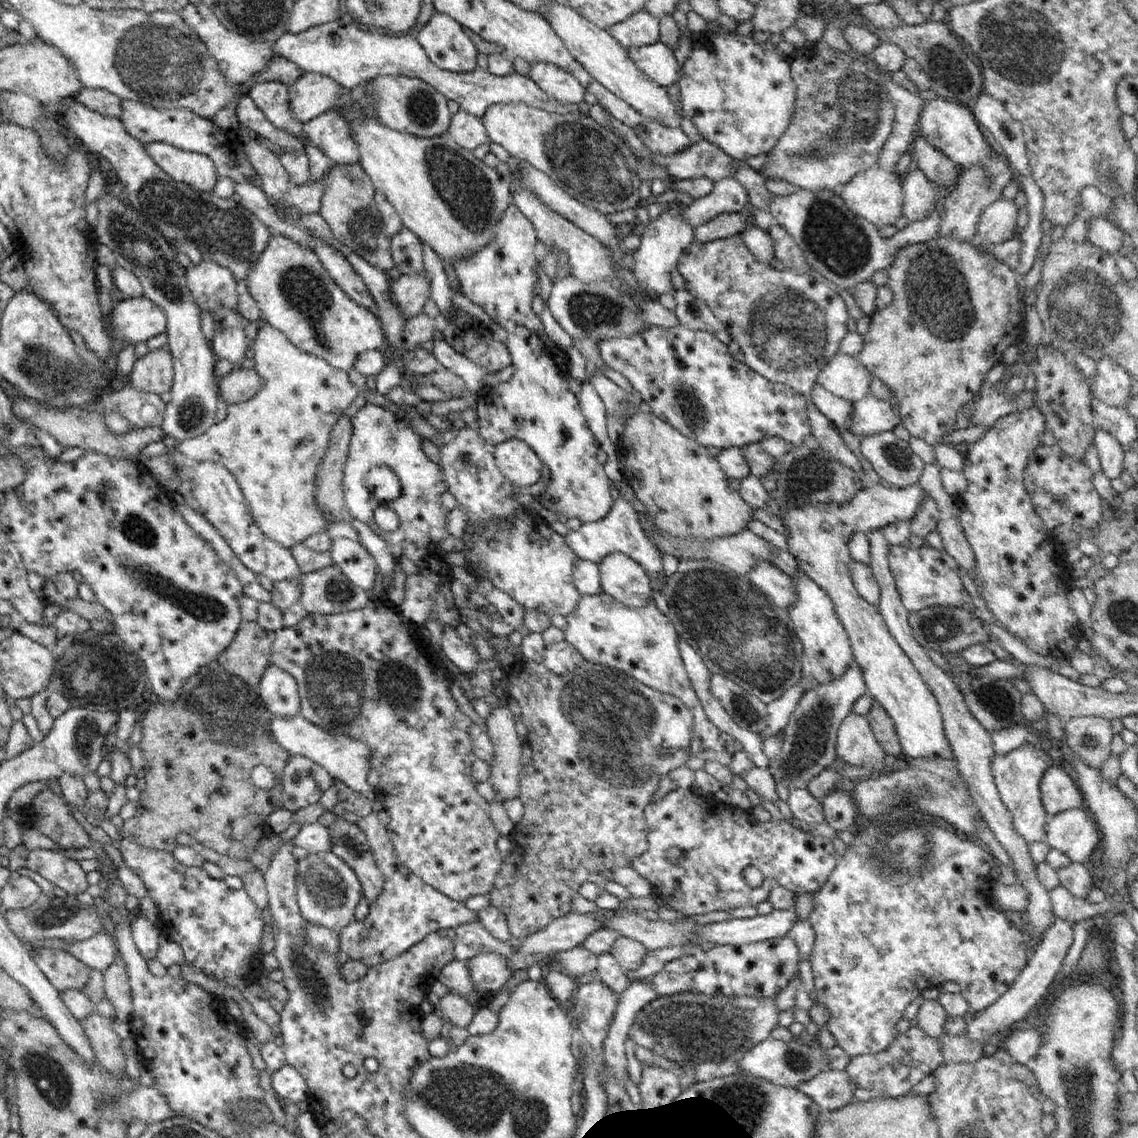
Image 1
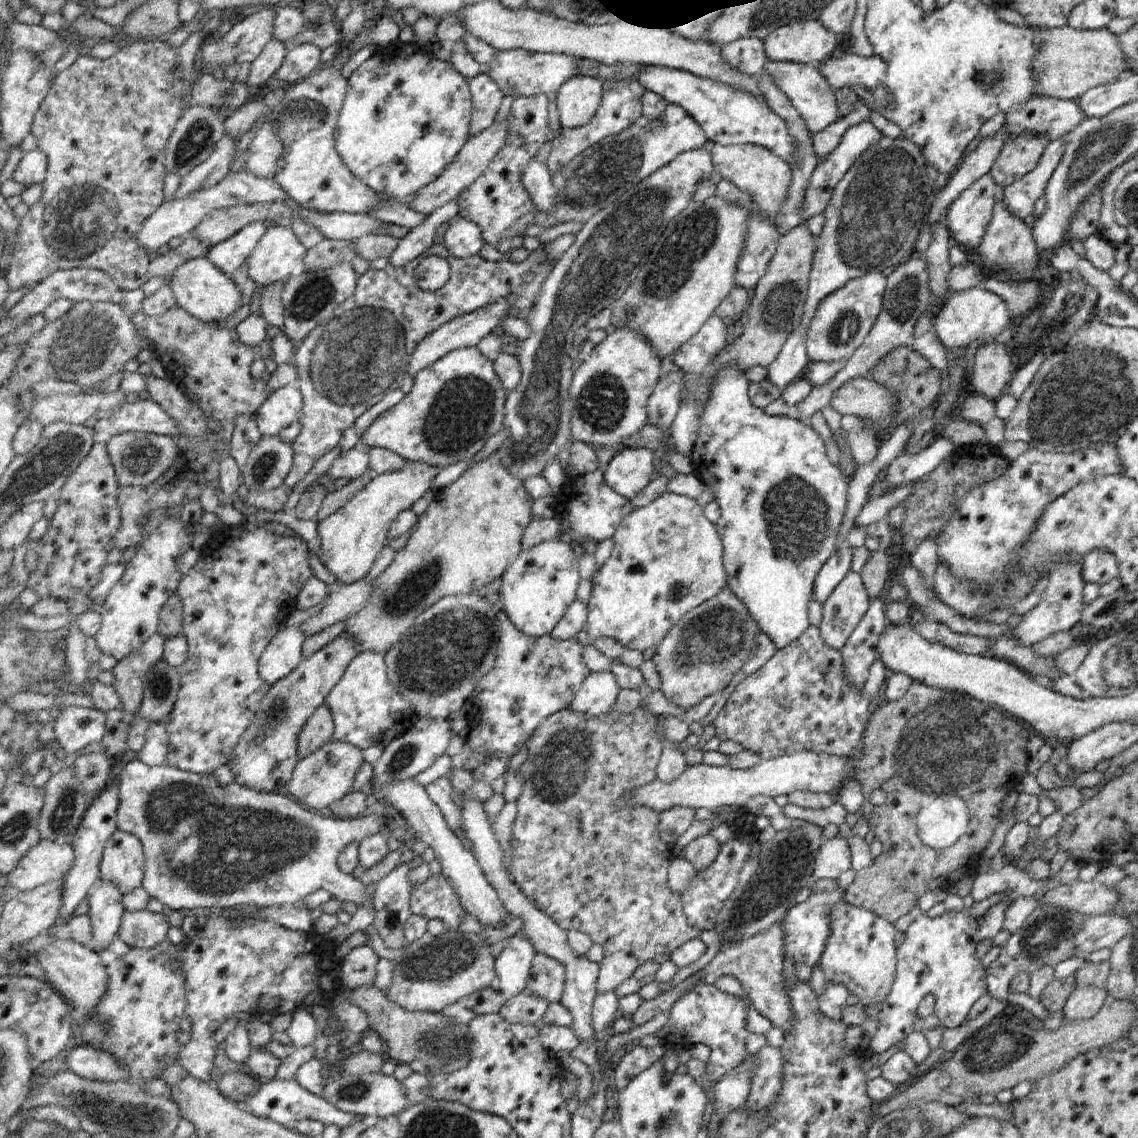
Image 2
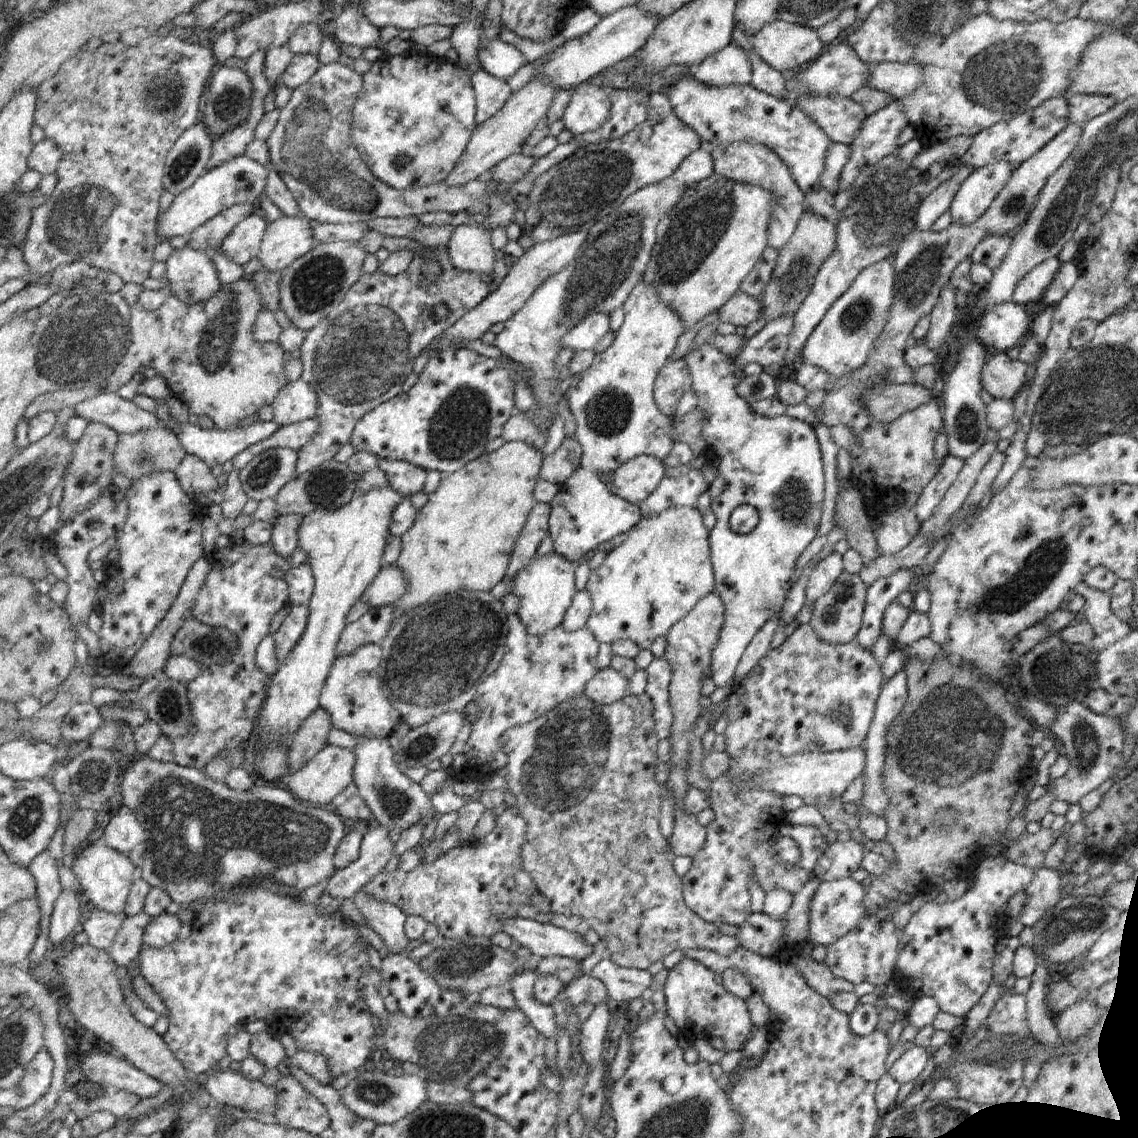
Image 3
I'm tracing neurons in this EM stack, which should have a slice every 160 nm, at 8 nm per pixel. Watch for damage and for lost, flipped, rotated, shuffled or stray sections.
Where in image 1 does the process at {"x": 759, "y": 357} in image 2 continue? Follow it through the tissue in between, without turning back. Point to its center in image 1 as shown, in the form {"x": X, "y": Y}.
{"x": 348, "y": 203}

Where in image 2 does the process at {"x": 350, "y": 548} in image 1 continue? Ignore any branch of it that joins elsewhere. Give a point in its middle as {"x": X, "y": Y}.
{"x": 837, "y": 566}

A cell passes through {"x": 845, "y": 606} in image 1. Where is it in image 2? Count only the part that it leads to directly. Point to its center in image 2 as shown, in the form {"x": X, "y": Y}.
{"x": 350, "y": 540}

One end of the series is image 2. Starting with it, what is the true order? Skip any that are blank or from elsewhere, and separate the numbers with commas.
2, 3, 1

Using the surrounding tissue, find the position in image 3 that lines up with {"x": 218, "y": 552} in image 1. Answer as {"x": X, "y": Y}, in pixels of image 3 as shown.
{"x": 946, "y": 565}

